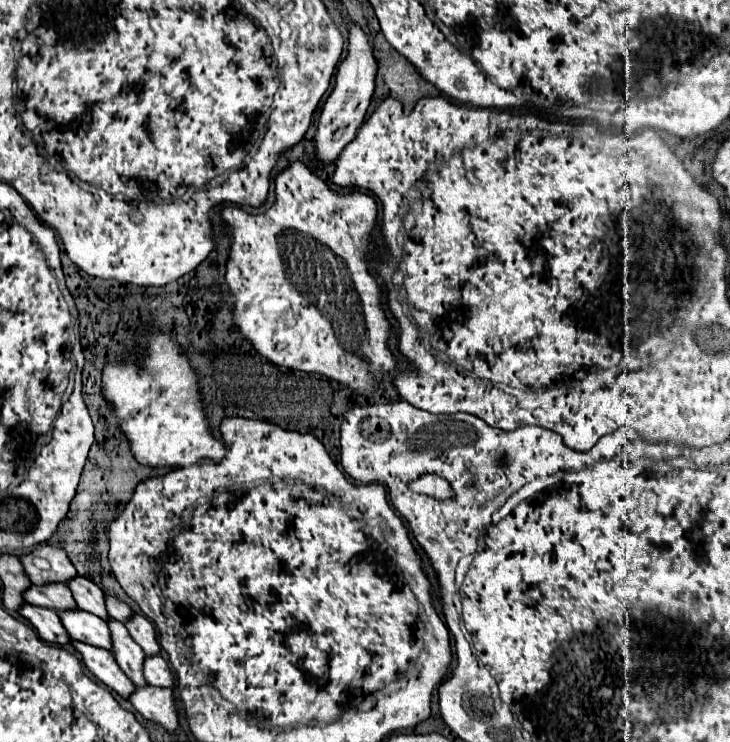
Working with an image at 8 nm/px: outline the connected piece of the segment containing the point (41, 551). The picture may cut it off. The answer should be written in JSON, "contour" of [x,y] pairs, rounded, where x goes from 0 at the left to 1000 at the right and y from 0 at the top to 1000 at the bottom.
{"contour":[[[55,735],[49,743],[30,751],[30,761],[47,788],[93,786],[107,775],[90,743],[71,735]]]}

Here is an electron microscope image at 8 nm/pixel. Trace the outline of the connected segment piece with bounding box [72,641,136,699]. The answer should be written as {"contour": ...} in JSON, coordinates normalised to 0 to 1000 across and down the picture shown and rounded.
{"contour":[[[99,864],[101,875],[112,883],[115,896],[123,902],[123,907],[137,915],[142,923],[148,923],[153,931],[159,931],[167,942],[178,942],[178,937],[186,931],[181,918],[170,910],[170,904],[156,891],[156,883],[145,875],[134,875],[110,864]]]}

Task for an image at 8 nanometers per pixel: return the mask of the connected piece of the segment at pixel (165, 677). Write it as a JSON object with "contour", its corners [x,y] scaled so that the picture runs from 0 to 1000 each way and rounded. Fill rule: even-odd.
{"contour":[[[219,883],[216,885],[200,885],[197,912],[211,926],[230,926],[230,929],[238,926],[238,910],[236,910],[230,894]]]}

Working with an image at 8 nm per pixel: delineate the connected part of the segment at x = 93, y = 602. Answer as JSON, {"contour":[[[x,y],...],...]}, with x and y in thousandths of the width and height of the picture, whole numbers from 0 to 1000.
{"contour":[[[104,778],[93,786],[93,791],[99,794],[99,802],[112,823],[129,826],[132,832],[151,837],[145,815],[142,815],[142,796],[134,788],[129,788],[126,783],[121,783],[115,778]]]}

